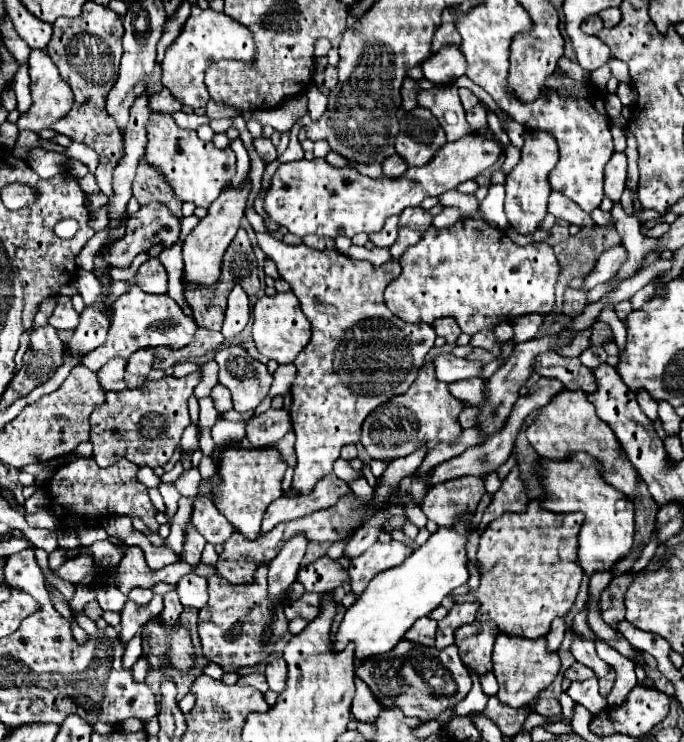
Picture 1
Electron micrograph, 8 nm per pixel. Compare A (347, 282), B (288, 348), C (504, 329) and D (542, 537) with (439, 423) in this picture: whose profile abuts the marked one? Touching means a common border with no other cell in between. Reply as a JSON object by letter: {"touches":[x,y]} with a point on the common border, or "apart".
{"A":{"touches":[388,400]},"B":"apart","C":"apart","D":"apart"}

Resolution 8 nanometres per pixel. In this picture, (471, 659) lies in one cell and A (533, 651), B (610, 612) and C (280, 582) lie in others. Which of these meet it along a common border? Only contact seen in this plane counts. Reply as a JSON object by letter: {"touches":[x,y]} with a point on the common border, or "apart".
{"A":{"touches":[492,650]},"B":"apart","C":"apart"}

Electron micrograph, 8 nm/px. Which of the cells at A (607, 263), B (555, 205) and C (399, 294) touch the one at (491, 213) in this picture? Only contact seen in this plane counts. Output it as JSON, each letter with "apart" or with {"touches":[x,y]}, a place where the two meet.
{"A":"apart","B":"apart","C":{"touches":[490,224]}}

